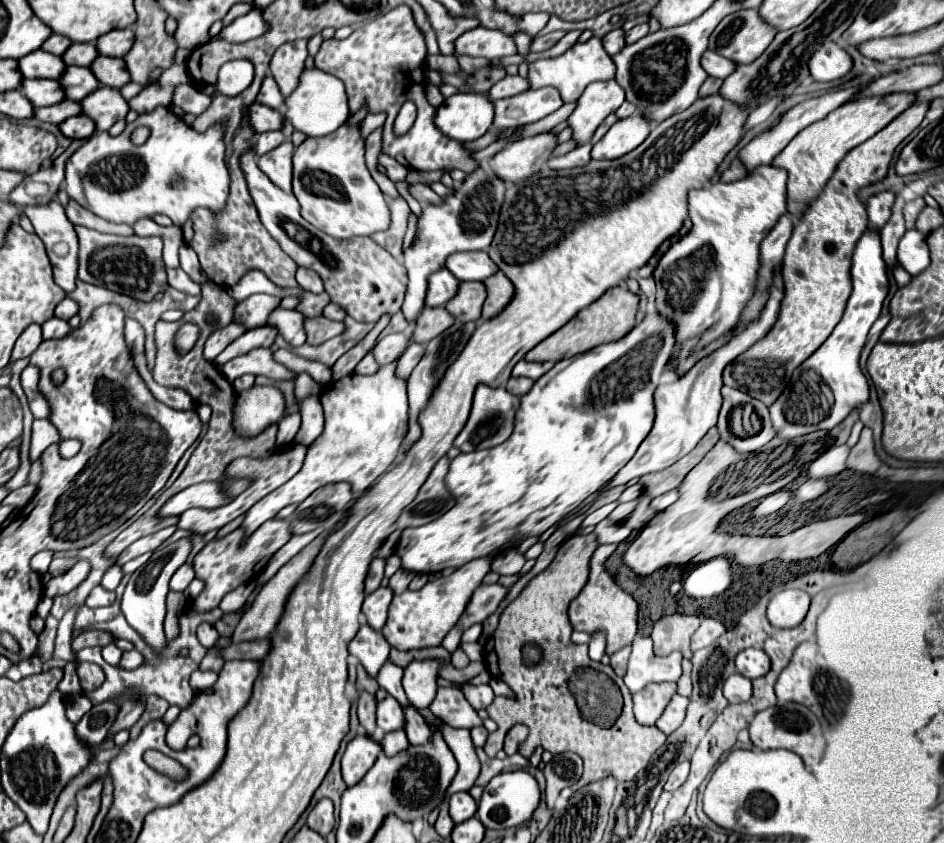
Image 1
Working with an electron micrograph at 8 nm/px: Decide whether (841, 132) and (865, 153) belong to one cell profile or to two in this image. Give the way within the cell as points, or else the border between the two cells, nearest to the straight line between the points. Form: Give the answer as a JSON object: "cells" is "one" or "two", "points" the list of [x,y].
{"cells":"two","points":[[825,191],[827,183],[831,180],[837,165],[843,160],[843,157],[851,149],[879,133],[881,129],[884,129],[902,113]]}

